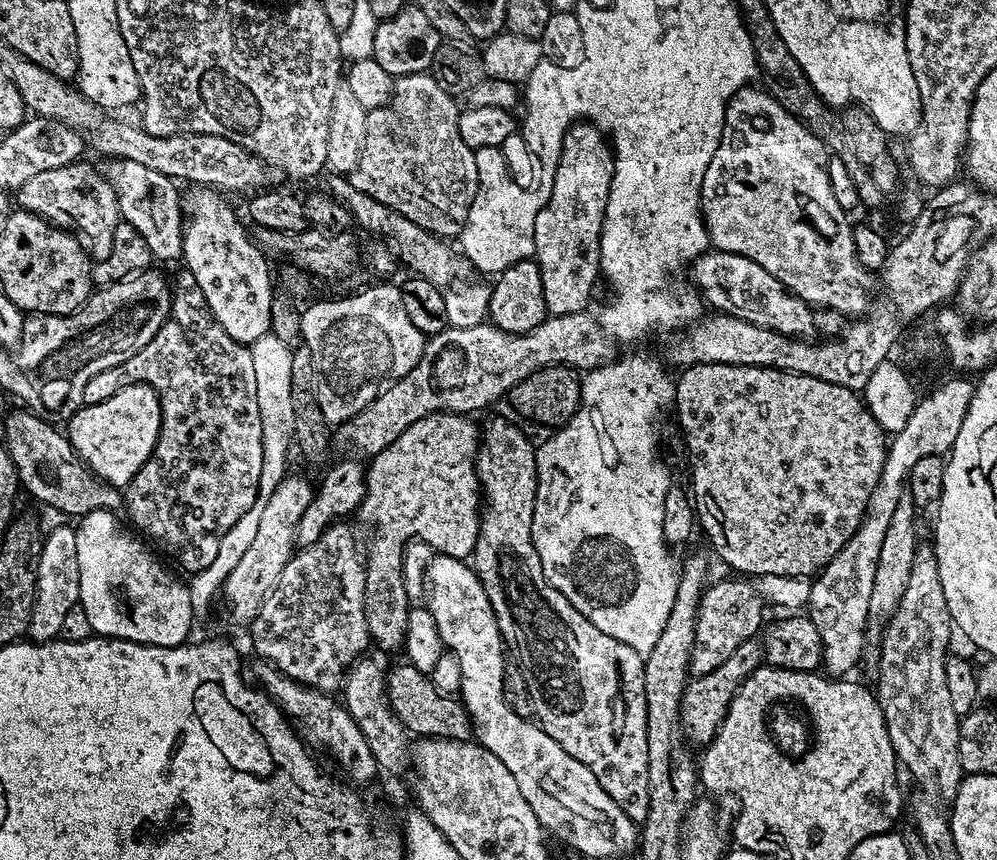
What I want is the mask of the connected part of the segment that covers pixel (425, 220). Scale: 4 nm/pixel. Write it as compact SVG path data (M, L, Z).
M428 72L395 77L388 103L369 111L360 167L350 174L352 184L358 186L362 194L390 206L398 214L410 218L410 222L441 238L459 237L479 186L475 151L462 142L458 130L461 109L456 108L456 104L454 97L446 94Z

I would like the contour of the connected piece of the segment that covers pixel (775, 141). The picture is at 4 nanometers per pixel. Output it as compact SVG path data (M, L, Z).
M745 86L733 94L726 106L722 134L706 178L702 178L700 212L713 249L733 252L750 258L770 270L798 298L816 308L833 308L845 318L860 318L873 303L873 273L858 258L854 250L854 227L849 213L838 206L834 189L830 187L828 161L830 153L824 143L794 114L790 114L763 87Z

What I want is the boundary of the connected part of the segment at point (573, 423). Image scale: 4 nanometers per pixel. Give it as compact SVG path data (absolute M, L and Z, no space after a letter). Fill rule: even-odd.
M624 356L613 359L607 364L602 364L598 368L593 368L583 377L580 386L580 408L574 414L574 418L570 418L570 422L562 428L555 429L551 433L552 436L544 445L539 445L536 448L536 472L538 473L538 494L534 502L534 522L532 523L532 537L534 538L534 546L538 550L538 558L542 562L542 568L546 574L546 578L550 582L550 586L557 588L565 598L574 606L574 610L578 610L590 622L594 622L594 626L598 626L598 630L602 630L602 634L610 634L610 638L618 638L618 642L626 642L626 646L630 646L634 651L641 654L647 654L650 650L654 650L654 644L658 642L658 636L662 634L662 630L666 626L666 620L670 618L670 612L676 601L676 591L680 585L680 573L678 571L678 564L672 561L672 556L669 545L664 539L664 530L662 528L663 507L666 506L666 490L670 487L670 480L668 480L668 468L664 464L656 465L656 423L660 420L660 408L671 409L676 399L676 385L673 377L668 377L668 372L656 360L651 360L648 356Z

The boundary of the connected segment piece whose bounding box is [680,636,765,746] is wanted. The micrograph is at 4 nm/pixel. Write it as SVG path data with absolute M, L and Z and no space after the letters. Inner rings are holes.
M755 636L742 642L738 650L726 662L722 662L722 666L718 666L718 670L695 677L684 689L684 702L680 705L680 719L685 733L691 739L693 736L700 746L706 746L712 741L720 729L721 722L724 721L734 694L742 686L744 679L755 669L763 667L764 663L764 643Z

